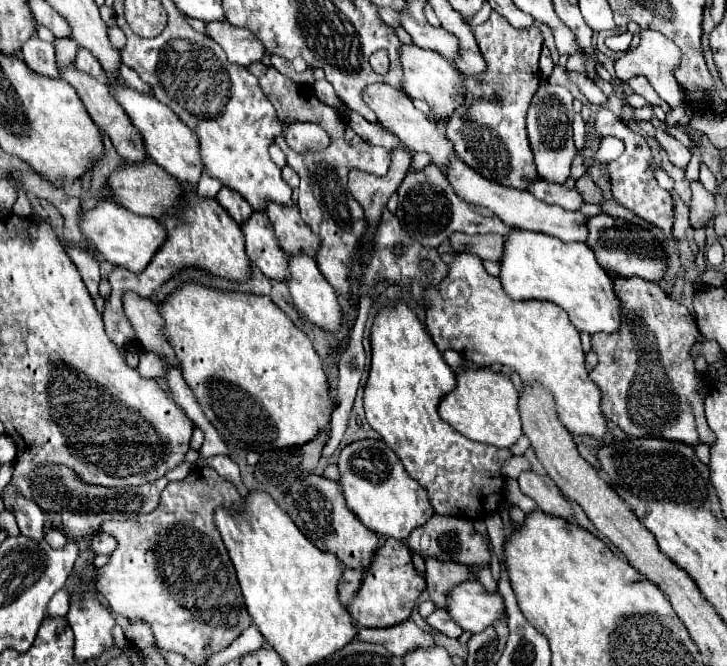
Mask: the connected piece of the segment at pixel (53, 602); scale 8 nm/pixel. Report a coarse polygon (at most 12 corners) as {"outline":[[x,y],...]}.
{"outline":[[60,589],[48,603],[50,617],[64,617],[68,591]]}

